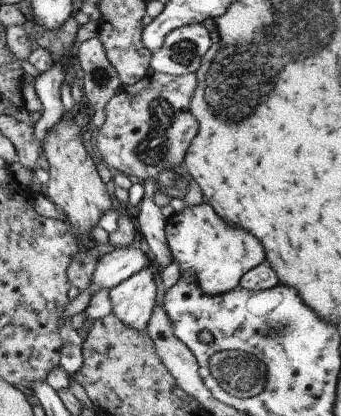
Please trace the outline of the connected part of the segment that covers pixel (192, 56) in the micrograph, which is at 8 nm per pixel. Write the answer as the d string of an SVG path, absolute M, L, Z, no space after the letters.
M190 23L171 30L163 44L151 53L151 73L182 76L195 73L210 48L211 38L203 23Z

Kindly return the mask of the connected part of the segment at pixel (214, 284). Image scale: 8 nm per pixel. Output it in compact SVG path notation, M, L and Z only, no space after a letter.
M205 200L199 205L187 205L180 212L167 218L165 237L173 256L180 265L180 272L192 271L201 291L209 295L224 294L239 285L242 275L265 260L263 244L250 231L233 227L226 222Z

